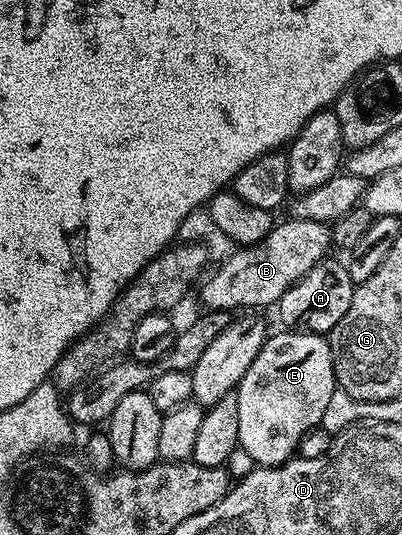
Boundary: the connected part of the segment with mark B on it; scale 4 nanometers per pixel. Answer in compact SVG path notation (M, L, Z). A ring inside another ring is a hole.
M293 217L287 218L287 223L279 222L264 237L264 241L253 243L250 247L238 247L234 252L211 273L205 276L206 284L202 287L202 299L211 311L237 312L239 309L262 309L258 307L273 308L278 302L278 298L284 294L293 283L303 279L312 268L327 258L332 247L332 231L325 223L316 221L304 221Z

